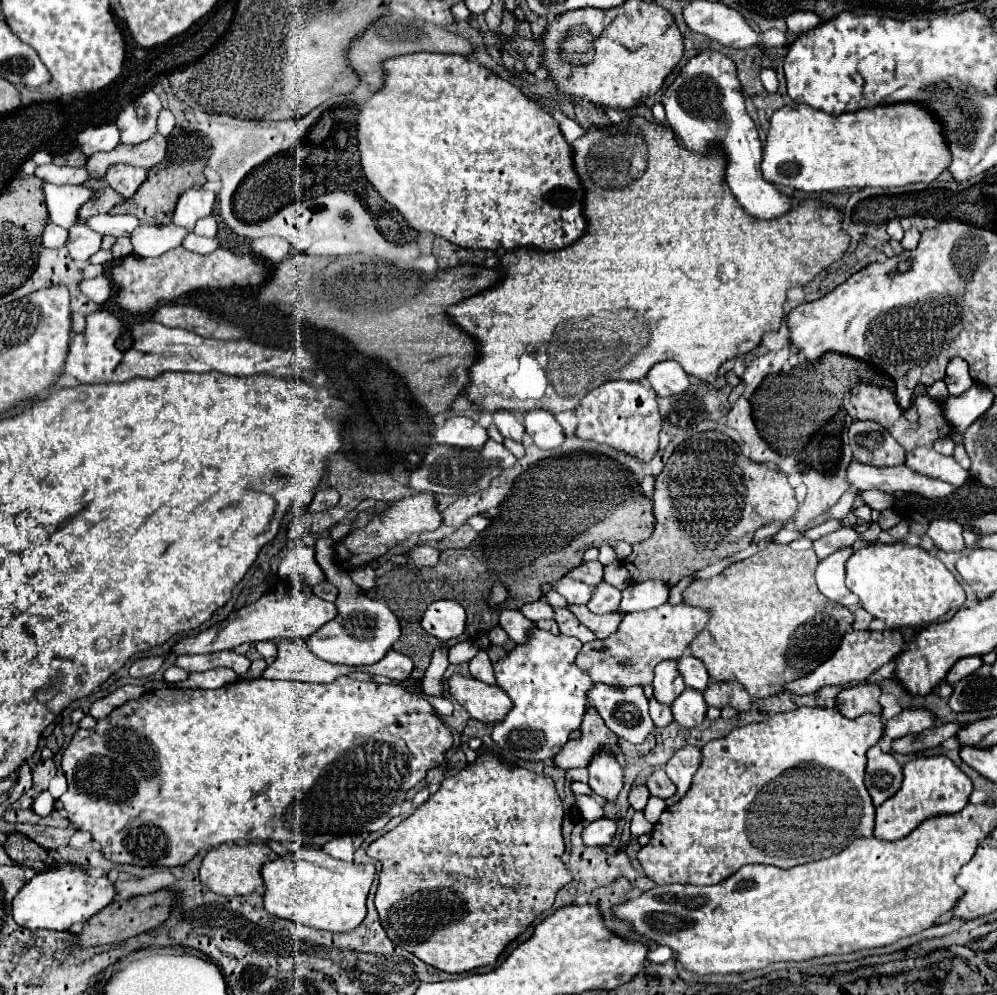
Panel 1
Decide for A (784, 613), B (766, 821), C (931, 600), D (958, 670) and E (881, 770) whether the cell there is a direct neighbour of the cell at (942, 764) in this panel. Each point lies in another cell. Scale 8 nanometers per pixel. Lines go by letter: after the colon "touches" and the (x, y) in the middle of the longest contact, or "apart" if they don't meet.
A: apart
B: touches (874, 820)
C: apart
D: apart
E: touches (896, 791)

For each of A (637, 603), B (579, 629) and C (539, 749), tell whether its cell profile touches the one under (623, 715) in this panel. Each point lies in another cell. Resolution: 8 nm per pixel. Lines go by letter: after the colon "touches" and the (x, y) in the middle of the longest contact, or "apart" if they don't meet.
A: apart
B: apart
C: touches (587, 694)

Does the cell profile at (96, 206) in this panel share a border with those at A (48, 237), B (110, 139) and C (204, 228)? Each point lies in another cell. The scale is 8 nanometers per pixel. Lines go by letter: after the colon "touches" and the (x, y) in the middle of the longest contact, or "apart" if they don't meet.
A: apart
B: apart
C: apart

